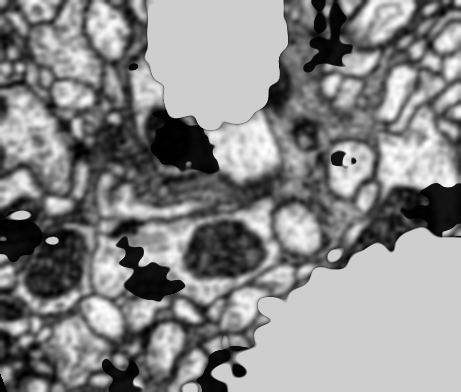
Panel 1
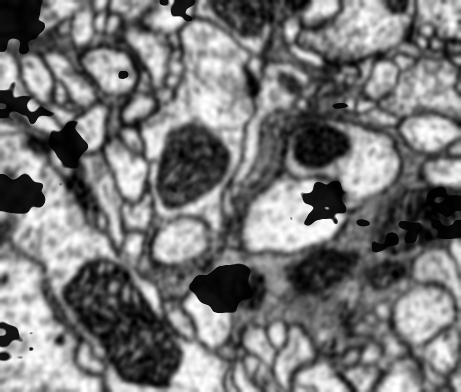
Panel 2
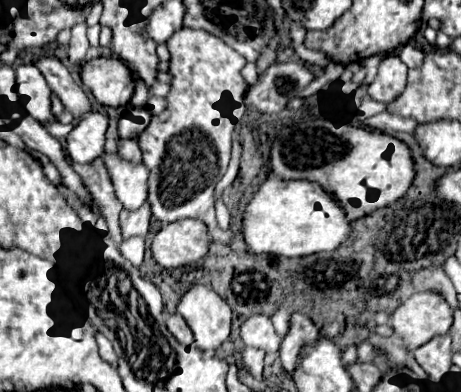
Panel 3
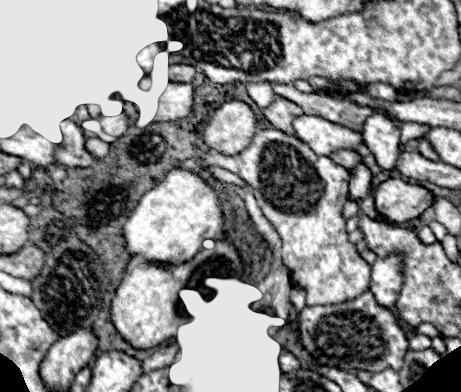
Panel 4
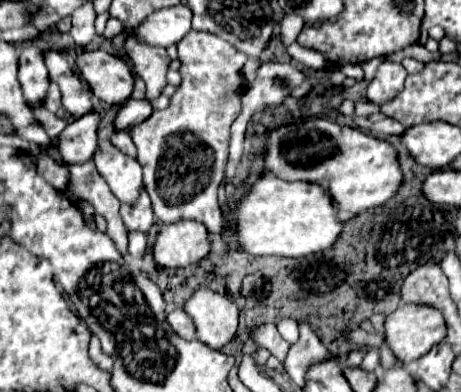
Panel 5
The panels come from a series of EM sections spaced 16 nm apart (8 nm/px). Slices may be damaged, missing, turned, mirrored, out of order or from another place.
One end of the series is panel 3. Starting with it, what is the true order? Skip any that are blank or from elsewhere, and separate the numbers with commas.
3, 4, 2, 5, 1

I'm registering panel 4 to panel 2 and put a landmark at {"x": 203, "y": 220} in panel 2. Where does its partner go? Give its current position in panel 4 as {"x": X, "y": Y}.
{"x": 234, "y": 154}

